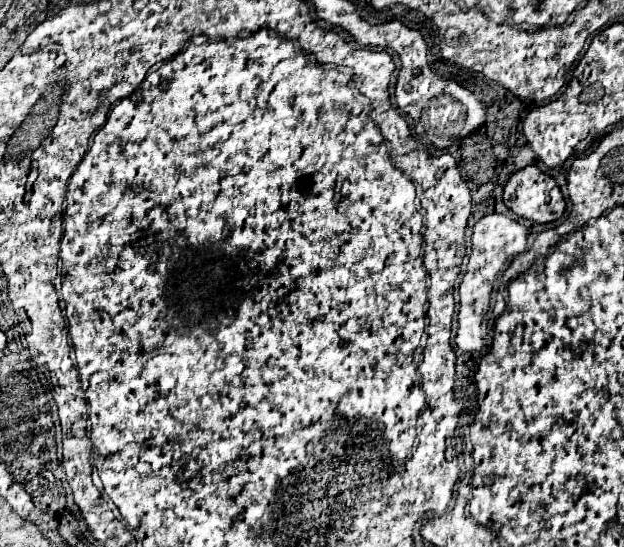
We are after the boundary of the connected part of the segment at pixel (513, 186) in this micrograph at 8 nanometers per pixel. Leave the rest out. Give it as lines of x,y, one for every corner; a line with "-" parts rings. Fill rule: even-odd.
533,164
517,170
507,180
503,202
517,216
539,224
559,220
565,212
565,200
557,182

